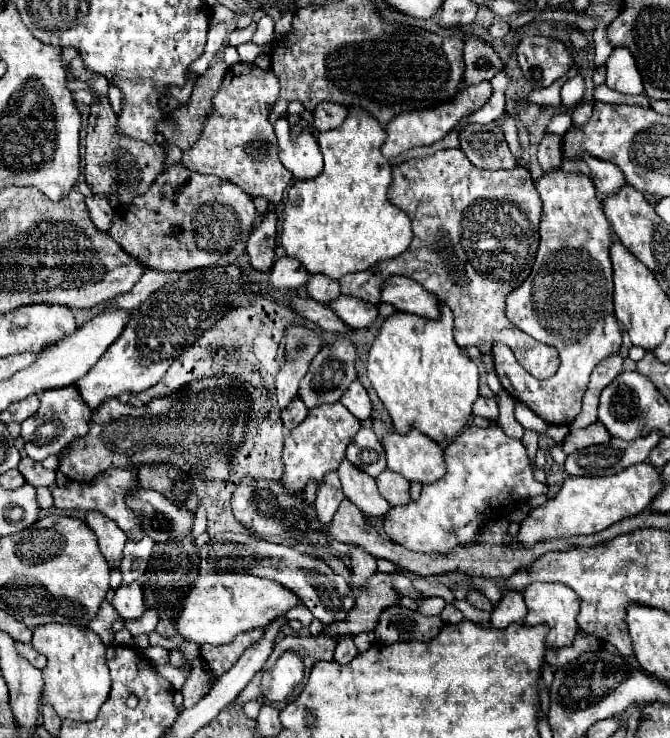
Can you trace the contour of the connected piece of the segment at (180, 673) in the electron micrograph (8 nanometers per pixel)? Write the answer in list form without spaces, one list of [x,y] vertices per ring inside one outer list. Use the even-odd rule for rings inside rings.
[[[166,664],[166,666],[158,668],[158,672],[160,672],[176,690],[180,690],[180,688],[184,686],[184,682],[188,680],[188,676],[190,676],[190,668],[176,668],[176,666],[172,666],[172,664]]]

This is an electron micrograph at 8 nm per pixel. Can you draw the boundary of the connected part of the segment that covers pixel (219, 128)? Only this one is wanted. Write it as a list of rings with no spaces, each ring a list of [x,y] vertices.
[[[246,62],[230,66],[212,98],[212,112],[204,120],[204,130],[196,144],[184,152],[182,164],[194,172],[230,180],[246,194],[264,196],[278,204],[292,180],[278,158],[276,136],[268,122],[268,106],[278,100],[278,92],[278,78],[270,70]]]

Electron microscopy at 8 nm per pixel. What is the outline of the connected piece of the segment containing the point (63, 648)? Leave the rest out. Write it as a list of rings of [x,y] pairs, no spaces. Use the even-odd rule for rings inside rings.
[[[44,624],[34,628],[32,646],[48,658],[44,674],[42,700],[52,704],[60,718],[90,722],[98,716],[100,706],[108,700],[110,672],[106,666],[106,646],[96,632],[86,626]]]

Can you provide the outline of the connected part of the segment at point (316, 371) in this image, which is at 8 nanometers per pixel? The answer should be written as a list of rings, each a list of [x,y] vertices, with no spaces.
[[[338,336],[336,342],[328,344],[318,352],[318,356],[310,362],[310,372],[304,376],[298,394],[302,394],[302,400],[308,408],[314,408],[318,404],[330,404],[338,402],[342,392],[356,380],[356,346],[346,338]]]

